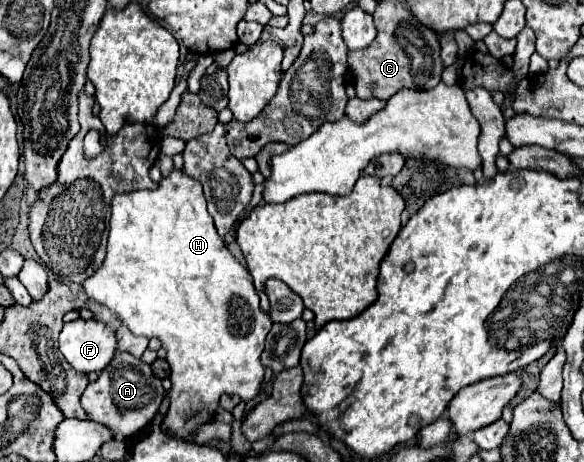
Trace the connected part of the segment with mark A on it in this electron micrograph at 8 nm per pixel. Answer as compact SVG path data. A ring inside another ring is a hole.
M116 351L110 365L104 371L100 371L98 381L86 387L82 395L82 409L86 411L88 419L106 425L114 437L130 437L154 419L162 403L162 395L162 381L154 377L150 365L144 365L130 353Z

